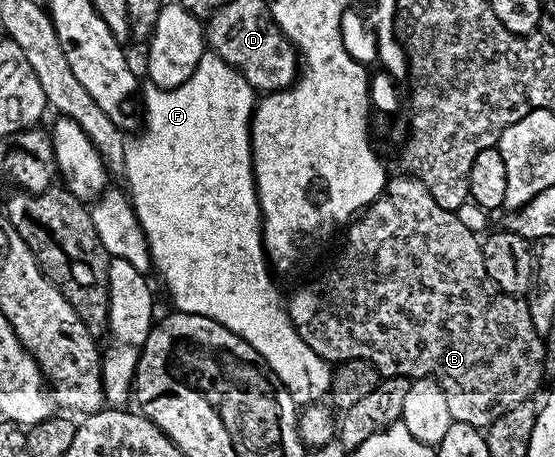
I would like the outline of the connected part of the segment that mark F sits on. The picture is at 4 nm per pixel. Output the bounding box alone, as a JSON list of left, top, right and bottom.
[123,52,333,408]

